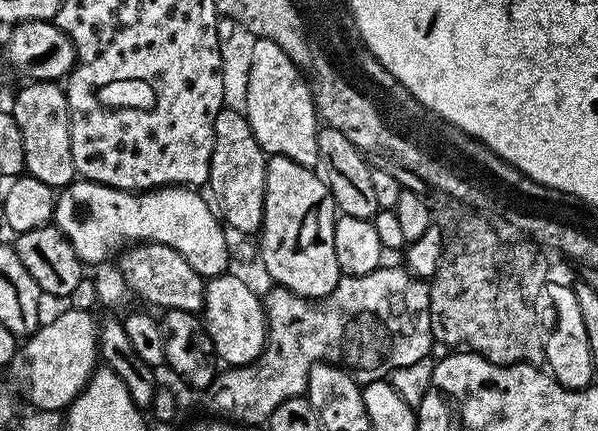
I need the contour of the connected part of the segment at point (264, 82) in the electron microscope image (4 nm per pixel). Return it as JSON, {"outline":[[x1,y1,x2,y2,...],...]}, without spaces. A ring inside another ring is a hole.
{"outline":[[256,38,244,115,255,139,268,156,285,156,304,167,316,168,320,164,317,141,319,116,313,101,312,86,302,75,302,70,295,66,279,45]]}

